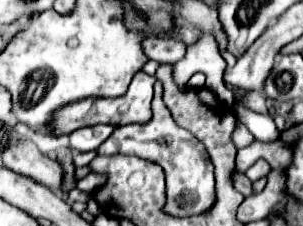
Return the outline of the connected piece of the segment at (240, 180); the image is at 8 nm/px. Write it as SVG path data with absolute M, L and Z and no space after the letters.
M233 171L233 187L237 191L241 191L243 195L251 195L253 193L253 183L239 171Z

